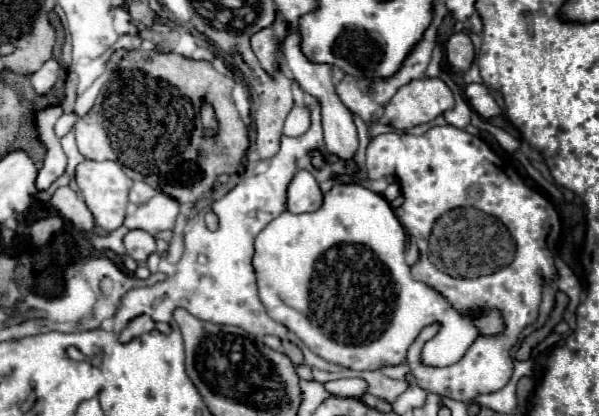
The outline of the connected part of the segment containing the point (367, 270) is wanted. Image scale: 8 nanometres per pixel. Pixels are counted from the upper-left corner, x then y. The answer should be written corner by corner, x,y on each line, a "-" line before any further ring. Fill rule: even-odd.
337,182
317,212
283,212
269,222
255,240
253,266
259,278
261,300
273,320
297,334
317,356
353,370
377,370
397,366
407,360
407,350
429,324
439,324
439,332
423,348
423,362
429,366
457,363
479,334
497,334
503,330
499,312
485,312
479,318
461,316
433,288
413,280
405,262
405,228
393,214
389,202
363,188
361,184

